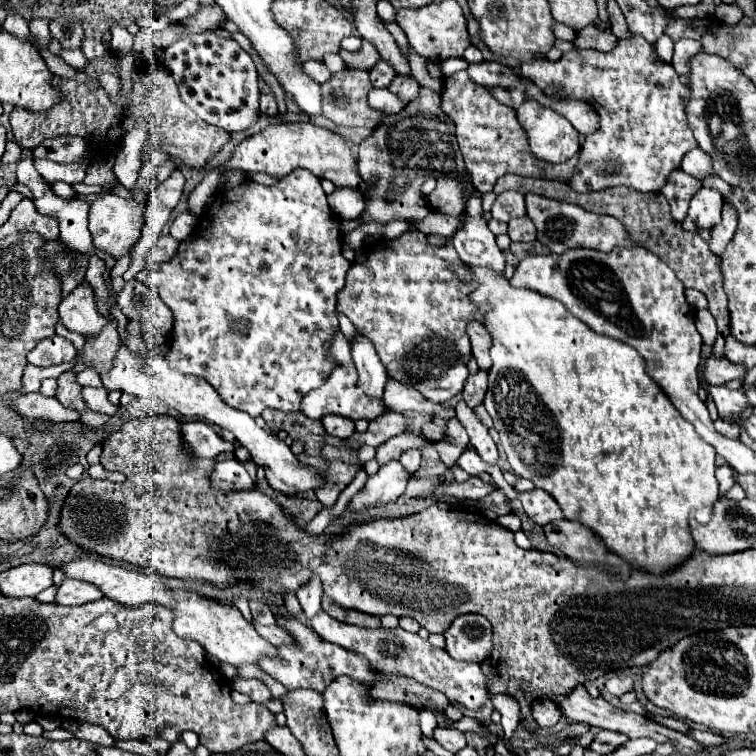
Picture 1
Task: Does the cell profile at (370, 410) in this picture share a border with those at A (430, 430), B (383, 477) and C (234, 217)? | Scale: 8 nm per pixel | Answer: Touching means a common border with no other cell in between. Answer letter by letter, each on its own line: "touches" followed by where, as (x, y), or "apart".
A: apart
B: apart
C: touches (329, 374)

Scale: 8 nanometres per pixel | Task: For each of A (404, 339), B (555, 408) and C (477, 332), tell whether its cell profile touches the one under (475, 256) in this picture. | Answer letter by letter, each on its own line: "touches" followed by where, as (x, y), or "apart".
A: touches (456, 252)
B: touches (483, 266)
C: apart

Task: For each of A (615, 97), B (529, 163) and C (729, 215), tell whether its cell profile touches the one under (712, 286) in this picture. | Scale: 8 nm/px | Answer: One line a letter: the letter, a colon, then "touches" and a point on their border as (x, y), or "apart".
A: touches (610, 187)
B: touches (527, 176)
C: touches (712, 251)

